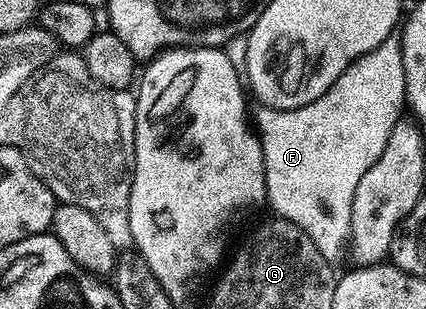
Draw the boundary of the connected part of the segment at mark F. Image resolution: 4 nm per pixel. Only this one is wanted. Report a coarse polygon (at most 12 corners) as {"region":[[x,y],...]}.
{"region":[[394,32],[295,110],[255,105],[269,209],[325,247],[405,106]]}

